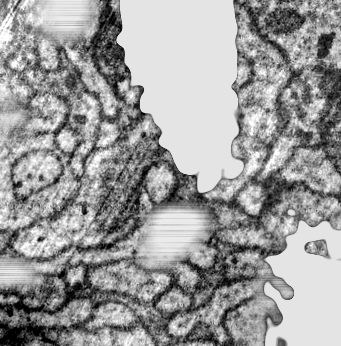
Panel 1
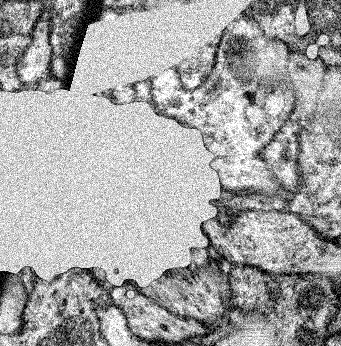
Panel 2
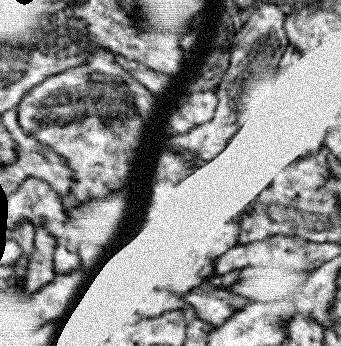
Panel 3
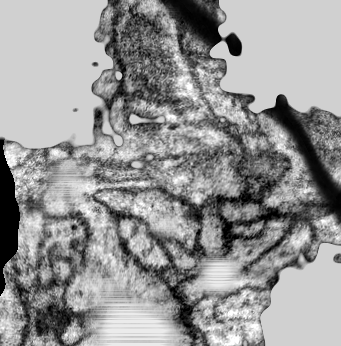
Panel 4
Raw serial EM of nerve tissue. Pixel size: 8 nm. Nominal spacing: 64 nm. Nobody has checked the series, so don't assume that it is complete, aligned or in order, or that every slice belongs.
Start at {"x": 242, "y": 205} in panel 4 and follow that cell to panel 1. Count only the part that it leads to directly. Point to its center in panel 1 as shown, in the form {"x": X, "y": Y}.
{"x": 203, "y": 256}

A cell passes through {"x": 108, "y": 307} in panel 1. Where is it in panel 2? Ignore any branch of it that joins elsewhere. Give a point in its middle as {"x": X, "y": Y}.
{"x": 199, "y": 299}

